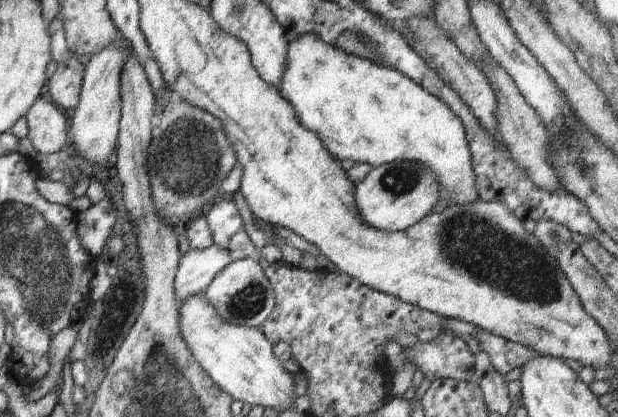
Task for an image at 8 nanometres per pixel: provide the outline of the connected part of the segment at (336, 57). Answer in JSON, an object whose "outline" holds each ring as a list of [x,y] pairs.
{"outline":[[[312,32],[297,35],[288,42],[285,68],[277,89],[295,109],[298,121],[317,133],[324,148],[340,163],[369,163],[375,168],[393,160],[420,162],[436,173],[441,185],[440,197],[448,199],[448,204],[469,204],[479,198],[463,123],[443,101],[396,68],[347,54],[335,45],[326,44]]]}

